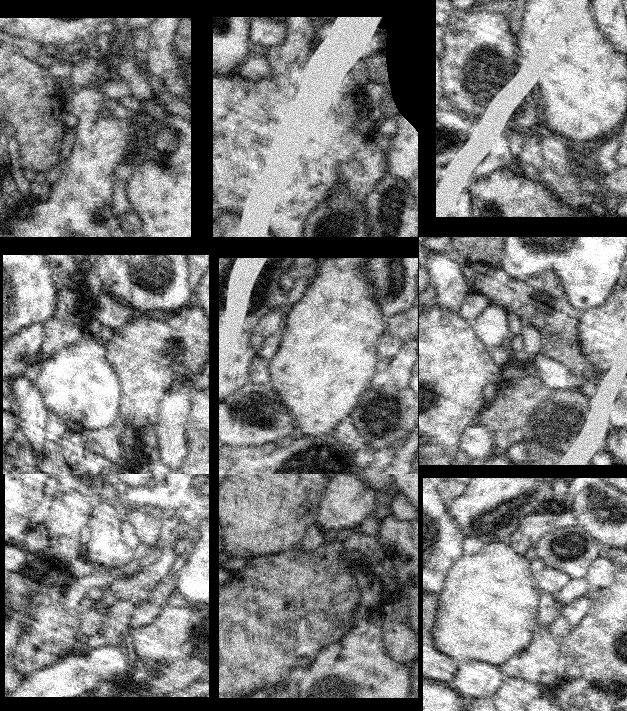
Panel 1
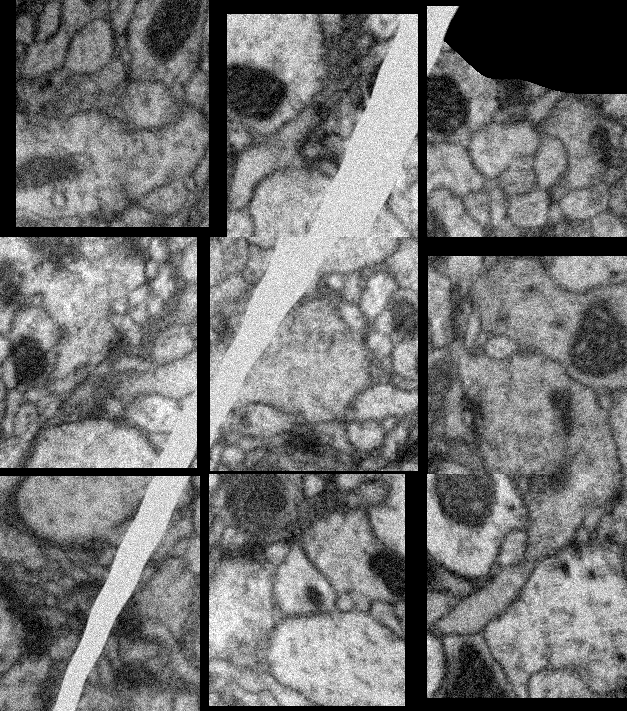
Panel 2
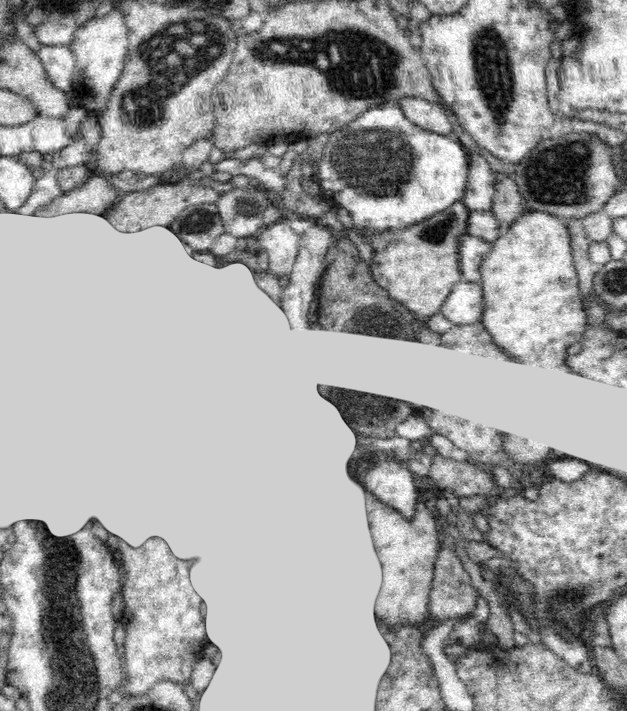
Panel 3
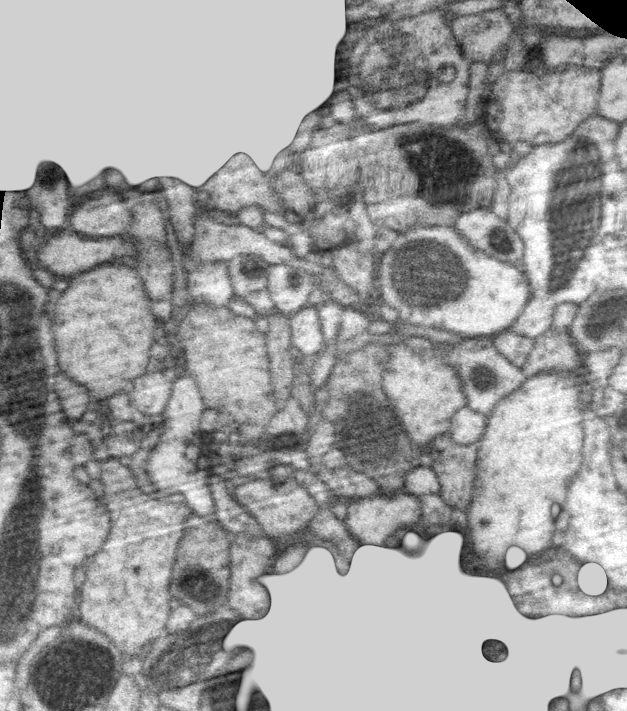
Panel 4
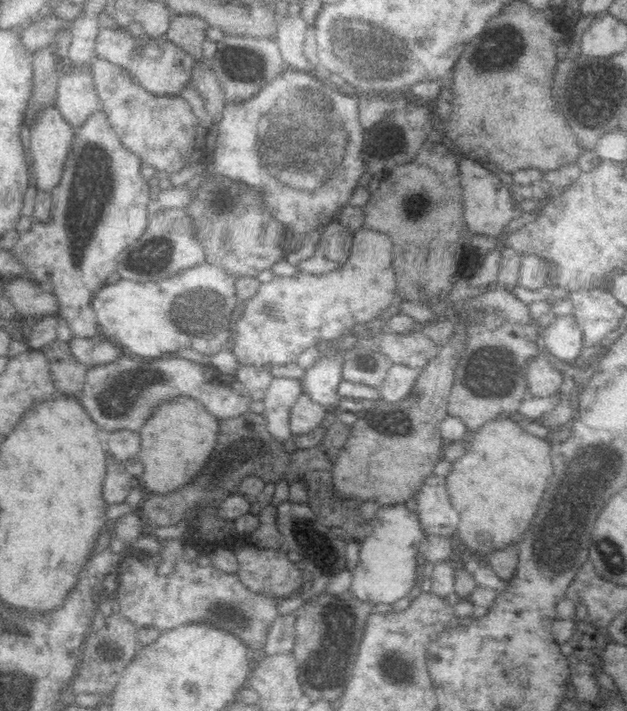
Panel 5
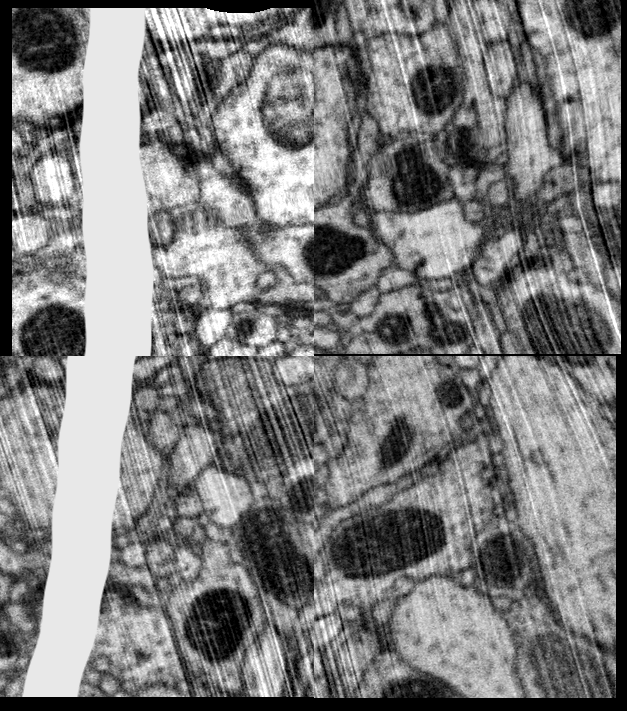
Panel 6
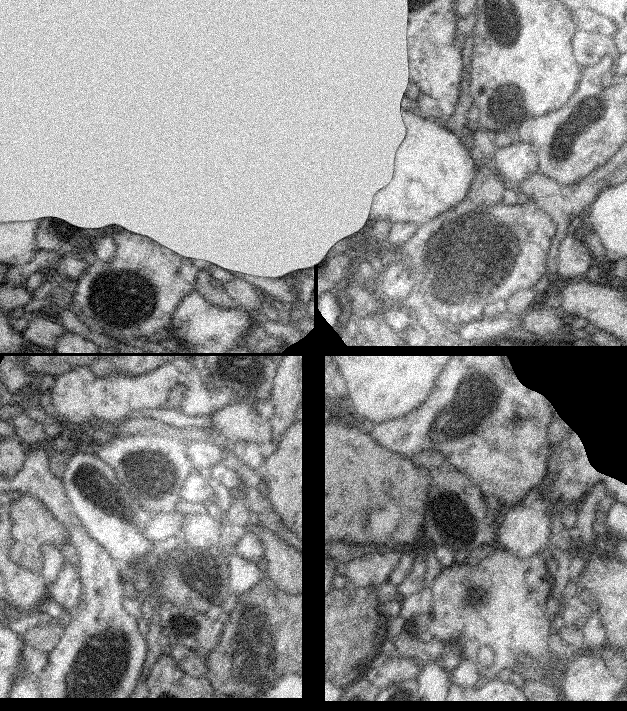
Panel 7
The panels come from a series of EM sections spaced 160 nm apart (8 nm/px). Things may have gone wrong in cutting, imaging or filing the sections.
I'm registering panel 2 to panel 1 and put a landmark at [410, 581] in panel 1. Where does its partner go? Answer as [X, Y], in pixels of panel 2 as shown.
[577, 565]

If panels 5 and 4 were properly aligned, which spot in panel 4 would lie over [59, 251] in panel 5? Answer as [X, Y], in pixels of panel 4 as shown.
[585, 257]

